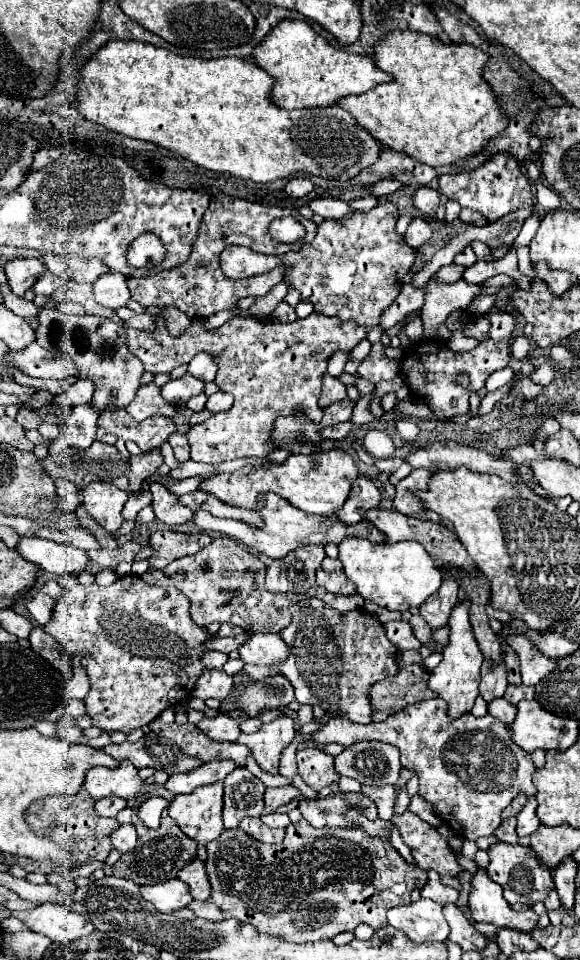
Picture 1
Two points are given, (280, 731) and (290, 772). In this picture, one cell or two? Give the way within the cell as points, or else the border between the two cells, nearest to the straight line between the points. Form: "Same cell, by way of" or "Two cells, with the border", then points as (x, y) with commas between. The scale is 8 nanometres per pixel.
Two cells, with the border (279, 774), (279, 764), (282, 753), (284, 749), (286, 749), (290, 745), (290, 743), (292, 743), (294, 738), (297, 737), (298, 733)

